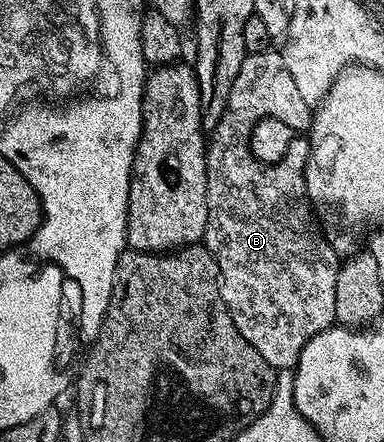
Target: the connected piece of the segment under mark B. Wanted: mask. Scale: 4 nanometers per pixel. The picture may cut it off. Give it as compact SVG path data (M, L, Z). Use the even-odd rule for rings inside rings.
M281 51L249 53L240 66L240 74L236 74L236 82L232 82L228 106L220 122L209 133L206 145L208 226L204 246L218 264L222 301L230 312L236 330L244 334L249 344L256 346L260 358L264 358L264 362L268 362L275 370L293 369L309 340L335 323L336 274L340 267L340 257L336 250L332 250L321 227L316 223L310 200L306 196L306 180L300 180L300 174L288 174L290 186L278 192L258 194L256 188L252 194L248 192L246 196L246 192L238 192L238 188L222 188L222 136L226 128L230 144L244 140L244 126L252 124L260 114L274 114L288 122L300 122L298 118L290 116L296 116L296 110L304 105L304 98L300 98L300 89L296 82L292 82L292 74L288 74L288 66Z

